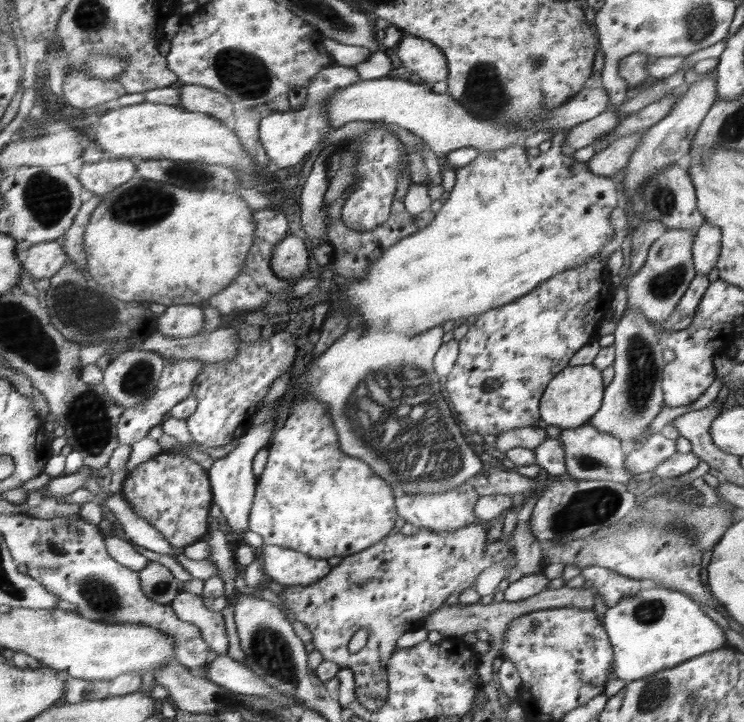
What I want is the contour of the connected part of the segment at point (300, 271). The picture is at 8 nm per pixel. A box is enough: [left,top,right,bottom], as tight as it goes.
[270,236,308,279]

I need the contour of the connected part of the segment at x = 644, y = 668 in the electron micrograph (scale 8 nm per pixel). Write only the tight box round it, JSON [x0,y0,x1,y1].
[604,586,726,683]

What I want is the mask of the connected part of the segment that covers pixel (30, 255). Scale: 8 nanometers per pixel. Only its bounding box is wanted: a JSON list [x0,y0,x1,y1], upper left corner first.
[23,241,70,278]

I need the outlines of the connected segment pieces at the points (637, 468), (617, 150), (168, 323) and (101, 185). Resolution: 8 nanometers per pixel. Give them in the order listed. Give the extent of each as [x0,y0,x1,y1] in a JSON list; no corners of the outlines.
[[624,432,676,474],[587,132,643,178],[157,304,205,338],[79,159,136,195]]

